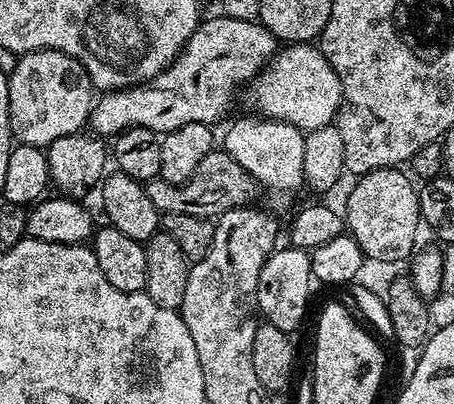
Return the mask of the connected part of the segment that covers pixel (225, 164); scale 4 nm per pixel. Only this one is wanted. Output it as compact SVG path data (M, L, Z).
M224 150L209 152L196 166L192 178L188 178L183 184L169 184L161 178L149 181L146 184L148 198L152 198L152 206L158 208L159 213L183 212L184 214L196 214L207 218L217 218L222 213L233 208L244 208L255 203L254 200L260 193L258 181L236 162Z

